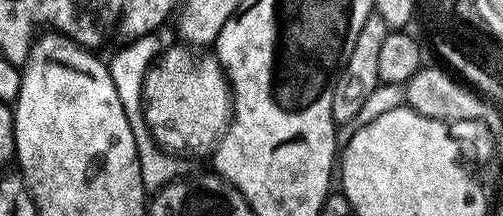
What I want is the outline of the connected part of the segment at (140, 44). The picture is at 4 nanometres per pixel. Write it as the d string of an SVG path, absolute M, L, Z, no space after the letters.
M150 33L139 36L133 41L123 45L108 62L110 73L112 74L113 85L116 86L116 92L120 97L120 104L124 107L124 114L128 119L128 126L132 129L133 140L136 142L137 160L140 162L141 181L148 192L155 192L164 185L170 184L171 181L181 179L189 175L193 164L189 159L172 155L164 148L160 147L157 140L154 139L153 133L146 122L145 107L142 102L143 80L146 72L151 66L151 62L161 51L162 44L158 42L159 37Z

